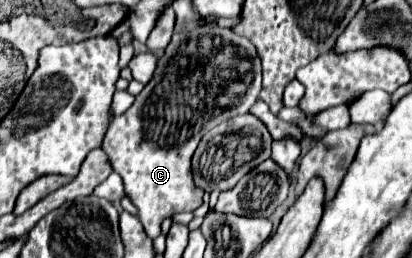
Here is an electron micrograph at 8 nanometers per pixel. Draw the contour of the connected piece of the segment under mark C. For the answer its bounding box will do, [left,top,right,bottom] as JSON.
[102,28,262,238]

